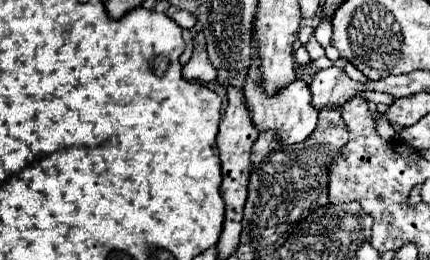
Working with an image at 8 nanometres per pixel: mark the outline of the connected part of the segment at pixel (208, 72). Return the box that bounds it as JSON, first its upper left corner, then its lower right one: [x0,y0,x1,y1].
[183,33,217,83]

